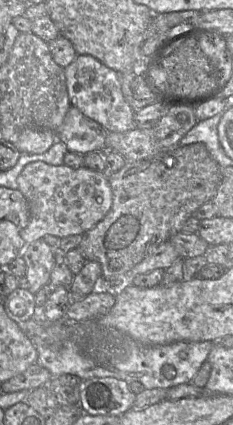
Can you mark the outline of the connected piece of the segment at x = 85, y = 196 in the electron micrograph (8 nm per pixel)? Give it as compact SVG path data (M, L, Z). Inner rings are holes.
M44 161L28 163L18 176L18 189L25 196L30 210L30 221L21 231L30 244L46 235L64 238L83 235L99 223L109 212L113 202L108 174L86 166L73 169L65 164L51 165Z

